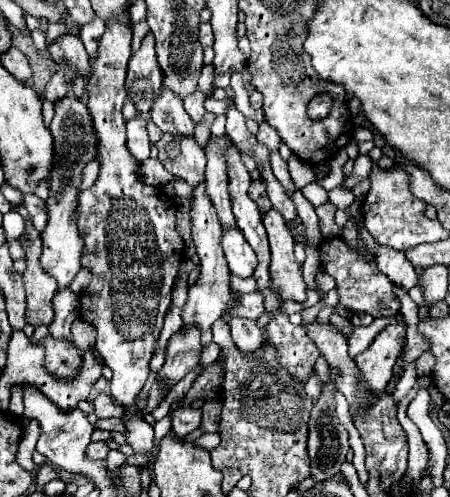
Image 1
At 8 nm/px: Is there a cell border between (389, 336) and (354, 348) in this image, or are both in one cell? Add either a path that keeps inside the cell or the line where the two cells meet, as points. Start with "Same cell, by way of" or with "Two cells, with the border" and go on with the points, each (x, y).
Two cells, with the border (354, 357), (364, 352), (375, 339), (375, 336), (385, 326), (388, 326), (392, 320)

